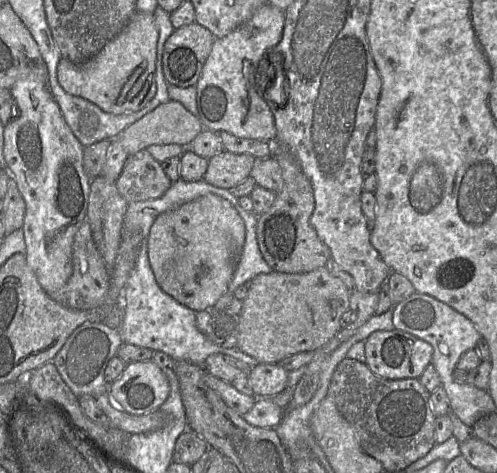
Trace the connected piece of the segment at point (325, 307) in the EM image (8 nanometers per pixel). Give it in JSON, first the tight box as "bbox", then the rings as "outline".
{"bbox":[237,267,351,364],"outline":[[[327,267],[307,273],[272,271],[269,274],[259,274],[252,280],[248,294],[242,302],[237,347],[255,358],[259,364],[278,364],[291,355],[316,351],[341,330],[340,320],[350,309],[350,295],[351,292],[343,281],[332,276]]]}

